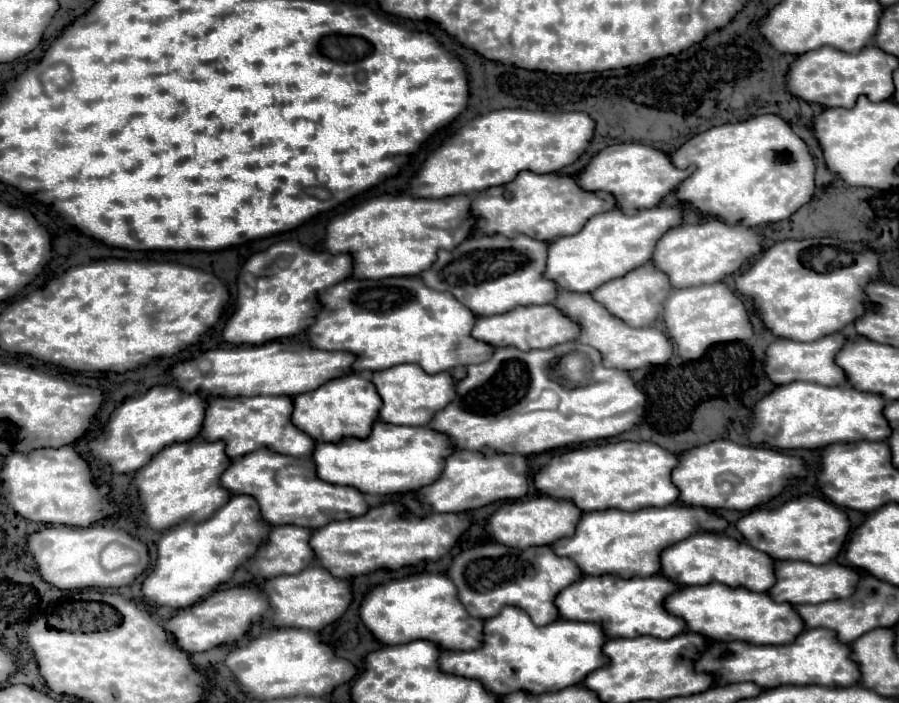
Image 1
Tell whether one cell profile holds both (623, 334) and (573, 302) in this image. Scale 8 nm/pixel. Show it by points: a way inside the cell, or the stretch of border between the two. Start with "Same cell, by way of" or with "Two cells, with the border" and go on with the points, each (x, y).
Same cell, by way of (609, 331)

